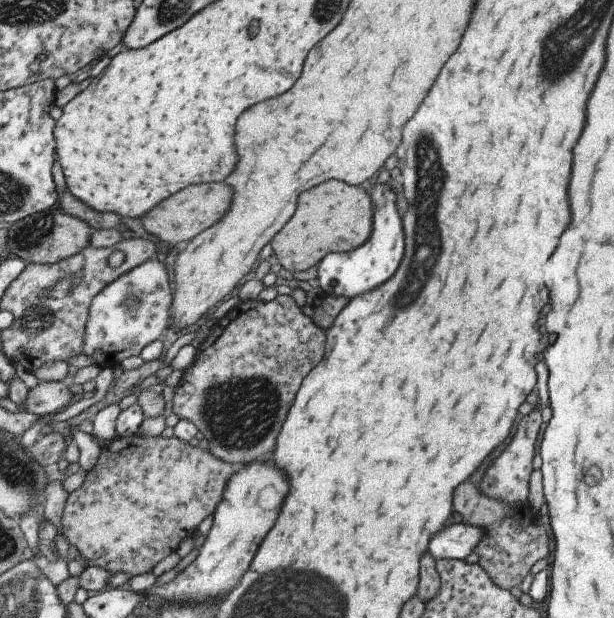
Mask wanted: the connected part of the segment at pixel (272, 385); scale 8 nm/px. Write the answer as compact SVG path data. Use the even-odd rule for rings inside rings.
M278 294L278 296L271 302L263 302L257 300L240 300L229 312L220 318L210 330L210 333L204 342L197 349L193 361L184 370L184 376L180 380L179 385L173 392L173 412L178 415L180 420L191 421L196 425L197 429L203 433L209 445L209 451L212 452L218 459L226 463L239 466L253 461L268 462L272 461L274 457L274 445L276 445L276 437L282 429L282 423L288 415L290 405L294 403L294 397L300 389L300 383L304 381L304 377L322 361L324 357L324 341L325 331L315 324L315 321L310 317L304 315L301 307L296 304L292 296L286 294Z

